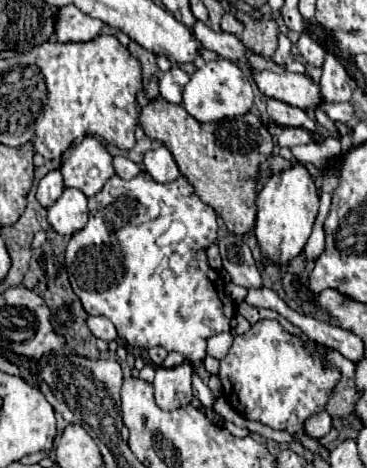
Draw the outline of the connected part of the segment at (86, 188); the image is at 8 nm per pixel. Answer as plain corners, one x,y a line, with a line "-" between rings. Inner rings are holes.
87,135
81,143
69,149
61,173
65,187
75,187
87,197
93,197
113,175
113,157
97,137

